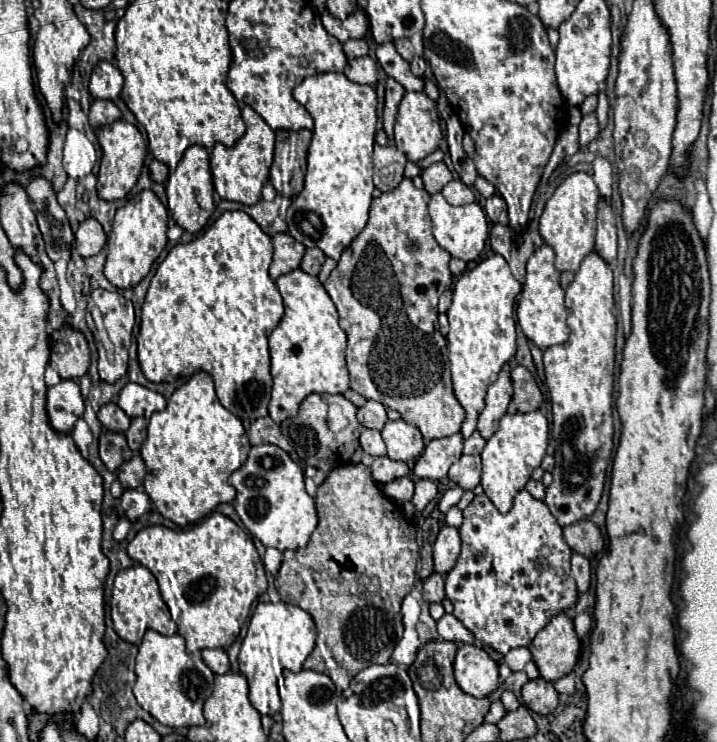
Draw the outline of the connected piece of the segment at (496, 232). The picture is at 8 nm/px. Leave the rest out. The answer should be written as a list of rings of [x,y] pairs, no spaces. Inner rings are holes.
[[[496,224],[490,230],[490,246],[496,254],[510,260],[510,248],[512,248],[512,230],[510,230],[510,226],[498,226]]]

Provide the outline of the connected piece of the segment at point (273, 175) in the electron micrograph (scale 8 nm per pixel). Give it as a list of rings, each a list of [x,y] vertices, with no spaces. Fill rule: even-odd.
[[[308,129],[276,132],[276,148],[274,148],[274,164],[270,168],[270,182],[278,194],[292,198],[301,192],[311,138],[312,132]]]

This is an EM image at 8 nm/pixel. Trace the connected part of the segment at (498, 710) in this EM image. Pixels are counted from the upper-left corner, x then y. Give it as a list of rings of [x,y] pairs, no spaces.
[[[496,700],[496,702],[492,702],[492,706],[490,706],[488,714],[484,716],[484,722],[490,722],[490,724],[496,724],[496,722],[500,722],[500,720],[504,718],[504,714],[506,714],[504,706],[500,704],[500,700]]]

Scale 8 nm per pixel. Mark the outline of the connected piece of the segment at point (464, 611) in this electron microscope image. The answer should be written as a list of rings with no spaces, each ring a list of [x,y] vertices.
[[[526,490],[516,494],[508,514],[500,514],[486,494],[476,496],[464,510],[460,536],[462,550],[454,568],[446,574],[446,596],[454,604],[454,616],[474,634],[476,644],[480,642],[484,648],[488,646],[498,654],[508,654],[512,648],[528,646],[552,616],[576,606],[578,590],[570,576],[572,550],[564,542],[562,528],[548,506],[542,500],[532,498]]]

